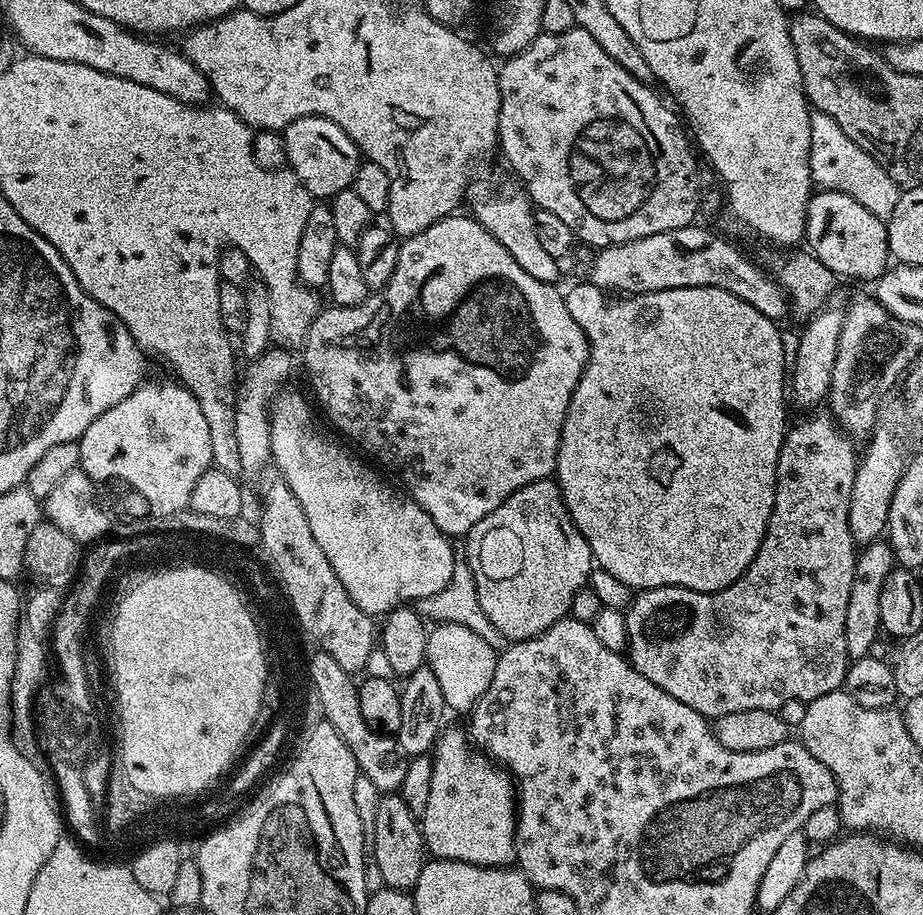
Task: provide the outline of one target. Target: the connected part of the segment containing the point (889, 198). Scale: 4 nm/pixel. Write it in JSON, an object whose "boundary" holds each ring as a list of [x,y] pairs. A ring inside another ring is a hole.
{"boundary":[[[813,111],[810,118],[810,174],[812,183],[817,189],[850,194],[854,202],[866,206],[870,214],[874,214],[882,221],[887,221],[888,217],[894,214],[894,206],[898,206],[900,201],[902,189],[894,182],[894,178],[890,178],[890,174],[886,174],[886,170],[882,170],[879,162],[870,154],[866,154],[866,150],[862,150],[862,146],[850,142],[850,138],[846,138],[846,133],[842,131],[842,126],[838,126],[838,122],[830,118],[830,114],[818,111]]]}

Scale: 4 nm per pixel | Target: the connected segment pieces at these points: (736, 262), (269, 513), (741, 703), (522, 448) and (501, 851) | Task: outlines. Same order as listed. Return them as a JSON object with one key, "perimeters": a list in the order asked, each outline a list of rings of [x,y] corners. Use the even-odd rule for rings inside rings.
{"perimeters":[[[[690,223],[678,230],[662,230],[662,234],[650,234],[650,238],[634,238],[634,242],[622,242],[609,248],[601,248],[590,266],[589,281],[603,288],[608,294],[639,294],[674,290],[675,288],[717,288],[750,302],[754,310],[766,314],[777,322],[789,315],[788,293],[777,284],[767,271],[747,260],[734,245],[708,228],[696,228]]],[[[283,478],[275,479],[265,486],[260,496],[263,559],[277,575],[280,590],[296,606],[297,620],[309,632],[315,647],[330,654],[330,658],[334,658],[342,670],[353,674],[363,673],[372,656],[372,647],[375,649],[378,644],[377,625],[372,625],[375,624],[373,617],[365,614],[354,598],[346,594],[346,586],[338,582],[338,574],[334,574],[334,566],[326,562],[326,554],[322,554],[322,546],[318,546],[310,530],[310,518],[306,518],[302,502],[294,498],[294,490],[290,490]]],[[[827,411],[808,414],[805,420],[789,427],[784,434],[782,450],[778,454],[778,470],[776,471],[776,493],[774,494],[774,510],[770,514],[770,522],[766,526],[766,534],[762,538],[762,546],[758,546],[758,554],[754,562],[730,586],[717,592],[699,592],[689,588],[646,588],[637,591],[632,598],[632,606],[624,612],[624,625],[628,631],[626,645],[627,659],[654,686],[666,690],[670,698],[678,698],[678,702],[686,702],[690,710],[698,710],[705,718],[715,718],[722,714],[734,714],[738,710],[770,710],[775,712],[791,699],[802,701],[817,700],[826,694],[837,691],[843,685],[850,657],[846,650],[846,605],[850,602],[850,585],[854,582],[854,566],[858,555],[858,545],[850,534],[850,490],[854,490],[854,474],[858,463],[858,452],[852,449],[848,441],[849,433],[841,428]]],[[[460,215],[442,218],[434,222],[434,226],[426,226],[426,230],[407,237],[398,250],[398,266],[394,266],[390,282],[386,282],[384,288],[375,289],[358,306],[325,307],[312,319],[302,342],[304,376],[312,387],[311,395],[314,400],[316,395],[315,403],[318,408],[320,403],[319,411],[326,420],[328,415],[327,423],[337,433],[344,432],[343,439],[353,440],[348,442],[355,445],[361,453],[369,452],[376,456],[375,463],[381,469],[389,468],[404,483],[403,491],[414,502],[418,502],[418,506],[422,506],[422,510],[426,510],[430,518],[434,518],[434,526],[438,526],[438,530],[442,530],[448,538],[467,537],[468,531],[478,526],[478,522],[482,522],[486,514],[498,510],[498,506],[502,506],[502,502],[506,502],[510,494],[522,490],[522,486],[530,486],[530,482],[547,480],[555,473],[566,410],[588,361],[588,339],[582,326],[578,326],[578,322],[570,318],[570,310],[566,310],[561,289],[556,284],[543,284],[538,282],[538,278],[530,278],[530,274],[526,274],[526,270],[522,270],[522,266],[514,262],[510,250],[506,250],[506,246],[502,246],[502,242],[498,242],[498,238],[490,234],[488,227],[481,221],[479,224],[468,216]]],[[[445,727],[436,739],[430,774],[430,798],[422,814],[425,849],[435,859],[477,864],[483,868],[503,868],[516,858],[516,806],[518,793],[514,781],[501,765],[474,750],[467,731]]]]}

